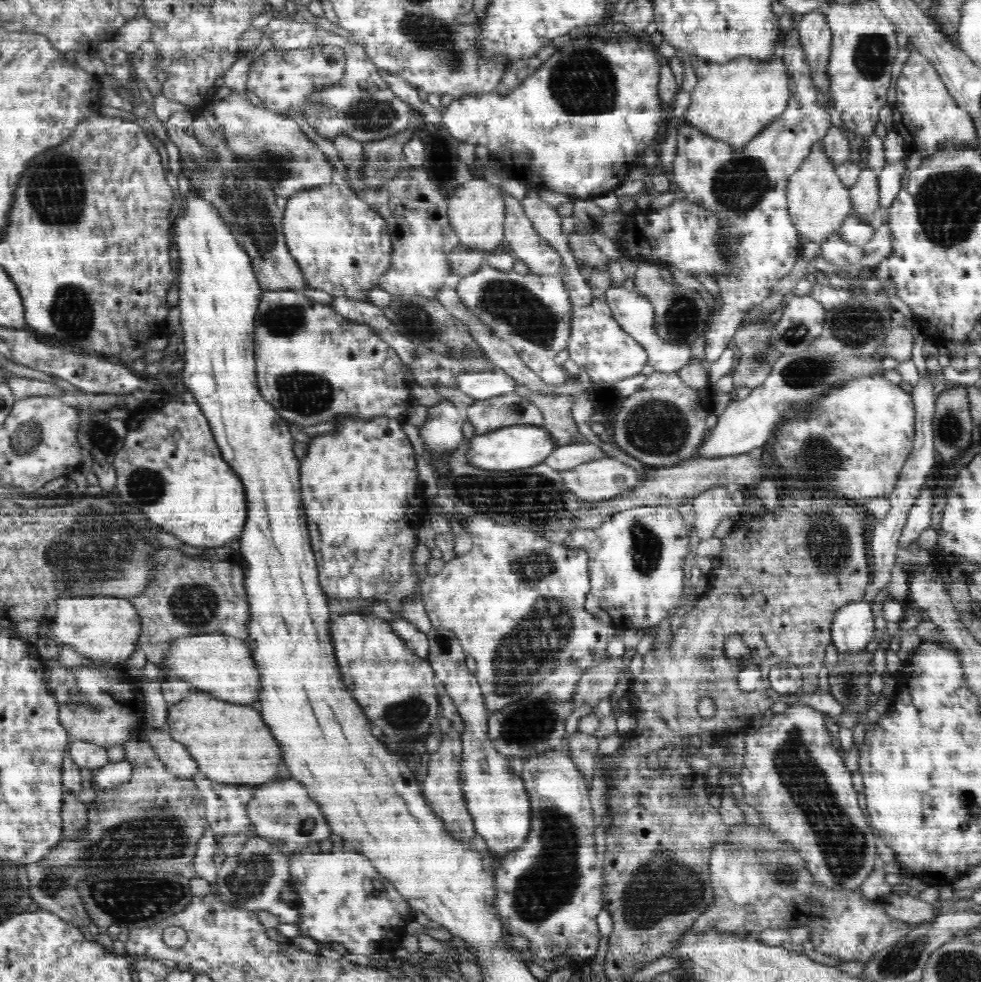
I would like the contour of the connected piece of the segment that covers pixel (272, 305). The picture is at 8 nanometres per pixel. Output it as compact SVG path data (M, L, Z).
M294 289L264 290L255 317L253 337L257 386L264 399L289 425L296 424L302 430L330 422L340 414L368 420L387 415L401 423L407 420L406 412L414 402L405 380L406 368L396 352L367 325L344 319L329 305L310 301Z

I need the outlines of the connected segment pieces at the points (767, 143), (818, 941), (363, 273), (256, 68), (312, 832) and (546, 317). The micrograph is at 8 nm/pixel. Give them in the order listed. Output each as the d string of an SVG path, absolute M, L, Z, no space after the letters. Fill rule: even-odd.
M797 27L785 32L784 42L781 42L781 57L788 71L788 106L786 111L760 134L752 137L742 148L732 152L730 145L705 135L689 123L678 128L678 150L673 162L672 184L687 198L688 202L699 203L700 206L711 210L715 216L725 220L727 218L727 245L731 250L731 262L736 267L730 276L717 278L715 283L719 291L715 299L715 308L711 310L708 320L706 338L706 360L712 363L719 360L724 350L728 348L730 340L741 328L741 321L754 307L760 308L762 302L772 294L772 288L790 270L794 268L796 259L800 255L801 243L798 233L790 219L787 203L787 186L789 178L804 162L811 148L826 136L832 127L830 116L821 105L813 88L812 77L809 76L808 61L804 58L804 49L800 46L800 35Z
M738 824L738 826L732 826L732 838L728 838L728 842L724 843L724 846L716 846L716 854L712 854L711 863L711 887L714 890L714 902L708 905L708 908L700 915L695 924L691 927L693 934L704 934L708 930L716 930L721 933L732 933L740 934L741 936L746 936L749 934L757 935L761 932L773 930L773 929L792 929L795 930L800 927L810 928L810 939L809 944L814 946L818 952L826 954L826 956L832 956L835 959L841 961L860 961L866 963L874 954L880 952L883 948L892 946L905 938L909 934L909 930L912 928L908 923L903 922L903 920L898 920L890 917L884 909L884 905L880 903L879 899L867 899L866 895L862 893L862 889L828 889L822 888L820 885L813 884L812 874L808 871L808 866L801 858L800 854L796 854L796 850L788 844L784 844L784 841L780 838L774 838L773 834L769 833L769 830L765 829L763 826L750 826L750 824Z
M328 183L292 194L283 212L283 233L289 253L307 279L308 288L322 290L333 297L346 296L362 302L369 301L366 297L368 290L378 287L377 279L392 262L392 239L385 220L346 184Z
M316 45L312 47L308 47L305 49L294 49L294 50L285 50L282 53L263 53L257 60L255 60L250 66L248 70L248 78L246 78L246 88L250 90L254 96L257 96L258 100L262 100L262 104L266 107L265 110L274 112L276 114L282 114L286 116L292 117L292 115L288 115L291 111L294 113L299 113L301 115L302 112L302 103L304 100L310 96L310 94L316 94L316 90L320 90L320 86L330 86L330 84L336 84L338 80L340 80L345 74L345 64L347 63L347 58L345 57L345 52L342 47L336 45ZM329 58L333 58L335 60L334 63L329 63Z
M286 780L264 784L255 792L247 809L252 825L257 830L257 837L292 842L292 851L302 851L306 848L306 844L326 840L330 836L330 826L326 818L320 814L320 806L312 802L312 798L308 796L308 792L300 782Z
M484 262L476 272L461 277L456 292L464 307L485 326L488 326L495 336L502 338L520 356L526 366L540 376L540 379L548 385L565 385L570 375L563 365L556 365L554 360L560 352L568 349L574 307L561 275L530 272L522 275L513 270L500 270Z

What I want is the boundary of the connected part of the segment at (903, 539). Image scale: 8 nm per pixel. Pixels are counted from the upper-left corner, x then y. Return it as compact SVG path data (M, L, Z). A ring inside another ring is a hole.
M929 488L921 489L919 495L915 498L912 508L909 509L904 530L902 530L900 538L898 538L899 548L912 544L922 530L930 528L930 520L932 520L930 516L935 502L936 496L932 495L932 491Z

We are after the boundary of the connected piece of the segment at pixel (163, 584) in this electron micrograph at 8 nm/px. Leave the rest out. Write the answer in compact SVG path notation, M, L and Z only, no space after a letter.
M160 548L158 553L154 554L155 557L155 578L148 584L147 589L144 590L142 594L138 594L136 597L132 597L129 601L132 606L136 607L138 610L140 622L142 622L142 633L140 633L139 640L137 642L137 648L140 649L146 656L148 662L153 662L156 664L160 670L163 672L163 664L167 660L167 650L170 646L179 640L179 638L188 638L200 636L201 634L210 633L222 633L232 635L234 638L245 639L248 636L248 624L247 622L251 618L250 611L250 600L247 598L247 588L244 587L244 581L247 580L247 566L245 565L244 558L241 557L240 552L236 552L234 558L203 558L200 555L184 555L180 553L178 549L168 550L168 548Z

